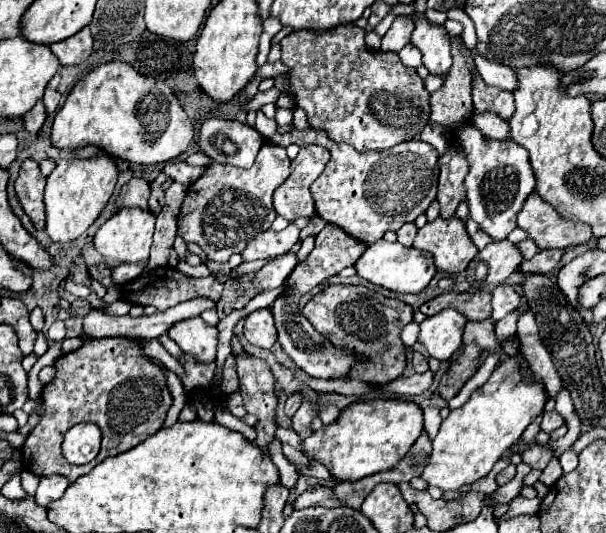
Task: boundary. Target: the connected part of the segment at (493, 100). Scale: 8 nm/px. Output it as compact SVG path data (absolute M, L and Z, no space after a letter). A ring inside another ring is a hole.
M475 71L473 73L473 107L475 107L475 111L473 111L475 115L493 111L503 121L509 121L515 111L514 96L511 91L487 85L481 79L481 75Z

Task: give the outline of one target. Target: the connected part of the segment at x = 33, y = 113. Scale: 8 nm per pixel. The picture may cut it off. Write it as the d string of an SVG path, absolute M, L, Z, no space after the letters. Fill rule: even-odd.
M37 101L37 103L35 103L35 107L33 107L29 113L25 113L25 117L23 117L25 129L27 129L29 133L37 133L37 131L41 129L41 125L43 125L45 117L47 117L45 105L43 105L43 101Z

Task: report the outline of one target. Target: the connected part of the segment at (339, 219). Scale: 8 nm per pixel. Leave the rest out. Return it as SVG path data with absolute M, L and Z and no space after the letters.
M257 111L255 129L272 143L283 147L291 144L299 147L323 145L325 149L329 149L331 159L319 179L315 179L311 185L315 211L321 219L341 227L347 235L365 245L375 243L387 231L399 231L405 223L413 223L435 201L439 153L435 147L421 139L399 143L389 151L357 153L349 145L335 143L325 131L294 129L287 134L280 134L277 132L275 119L267 119L261 111Z

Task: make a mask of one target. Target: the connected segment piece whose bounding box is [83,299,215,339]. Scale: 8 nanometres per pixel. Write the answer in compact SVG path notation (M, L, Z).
M195 299L189 303L181 303L169 311L157 311L155 315L147 317L109 317L99 309L91 309L85 315L83 332L93 338L127 337L127 339L157 339L161 333L167 333L167 327L181 319L189 319L193 315L201 315L201 311L215 307L207 299Z

